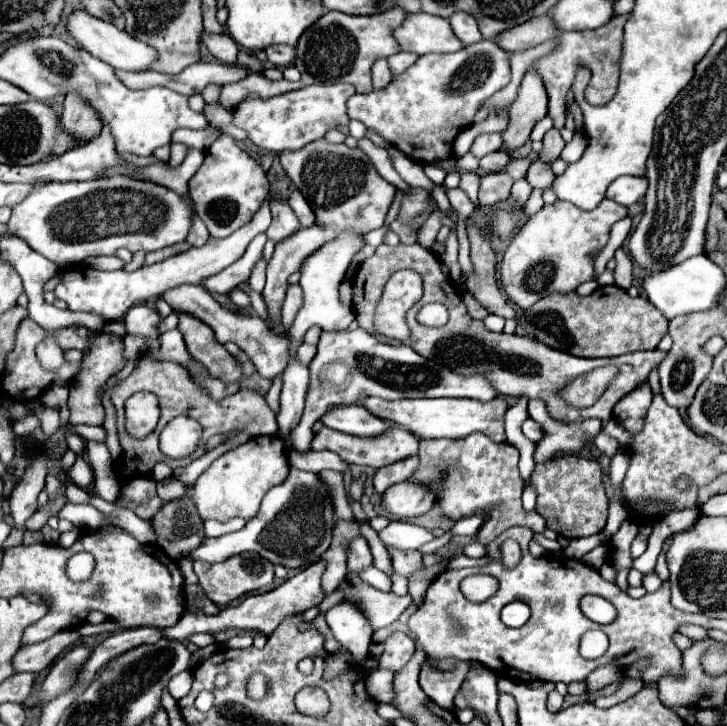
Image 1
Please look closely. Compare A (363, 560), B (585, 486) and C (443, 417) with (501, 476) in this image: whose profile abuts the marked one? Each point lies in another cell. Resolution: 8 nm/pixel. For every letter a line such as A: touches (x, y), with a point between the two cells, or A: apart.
A: apart
B: touches (542, 516)
C: touches (464, 437)

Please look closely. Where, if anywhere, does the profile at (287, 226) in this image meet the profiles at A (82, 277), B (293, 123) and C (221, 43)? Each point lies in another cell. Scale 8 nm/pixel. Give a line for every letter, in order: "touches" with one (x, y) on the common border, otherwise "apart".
A: touches (270, 215)
B: apart
C: apart

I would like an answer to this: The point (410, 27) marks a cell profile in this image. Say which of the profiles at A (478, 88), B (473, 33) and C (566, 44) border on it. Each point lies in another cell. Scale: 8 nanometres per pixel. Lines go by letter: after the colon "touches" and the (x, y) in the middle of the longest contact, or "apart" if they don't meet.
A: touches (440, 52)
B: touches (454, 33)
C: apart

